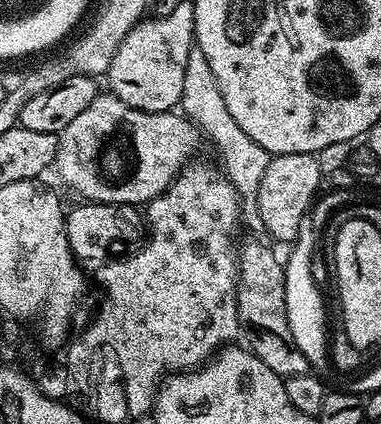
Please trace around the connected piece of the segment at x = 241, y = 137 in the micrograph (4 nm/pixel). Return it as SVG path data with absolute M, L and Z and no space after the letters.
M194 48L191 56L187 56L187 69L183 76L183 96L179 103L180 113L190 118L202 135L217 148L221 156L220 169L241 201L241 220L244 229L249 229L254 239L266 244L273 242L271 232L267 232L267 224L263 224L263 216L259 216L259 184L263 184L263 172L267 172L267 164L271 155L267 148L255 144L239 123L227 112L227 104L223 104L223 92L219 92L219 84L215 84L215 72L211 72L211 64L207 64L207 56Z

